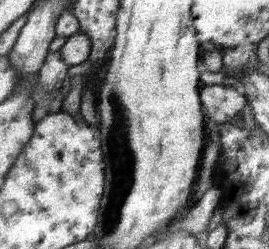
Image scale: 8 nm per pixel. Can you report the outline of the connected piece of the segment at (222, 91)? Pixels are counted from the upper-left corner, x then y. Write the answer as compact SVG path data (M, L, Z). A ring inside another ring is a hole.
M226 85L203 86L201 100L206 117L218 124L229 123L247 104L246 96Z

